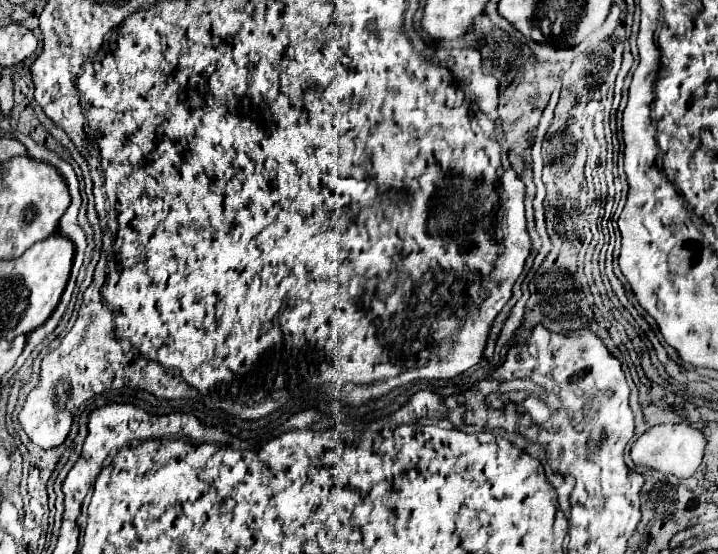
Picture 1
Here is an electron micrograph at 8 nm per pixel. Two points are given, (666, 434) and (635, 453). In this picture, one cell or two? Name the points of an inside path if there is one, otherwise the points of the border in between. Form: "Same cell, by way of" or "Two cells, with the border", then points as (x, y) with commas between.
Same cell, by way of (651, 446)

